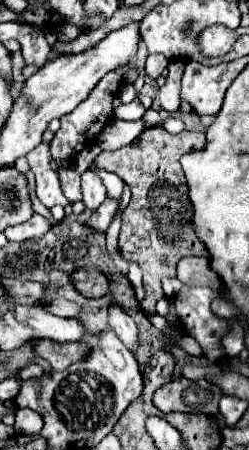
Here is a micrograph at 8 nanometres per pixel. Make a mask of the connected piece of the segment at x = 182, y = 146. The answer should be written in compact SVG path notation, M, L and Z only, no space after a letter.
M152 126L152 128L146 128L138 136L138 144L128 144L118 150L112 150L112 152L102 152L96 158L98 168L116 172L132 190L132 200L124 208L124 214L122 214L122 230L120 230L118 246L120 246L120 254L124 260L136 262L142 268L144 287L148 285L148 281L158 281L163 277L176 278L176 260L180 260L180 256L206 256L206 248L196 238L194 228L188 220L192 204L188 204L188 188L184 188L184 172L178 162L178 158L184 152L194 152L194 150L202 148L204 144L206 142L204 142L202 132L170 134L162 126Z

